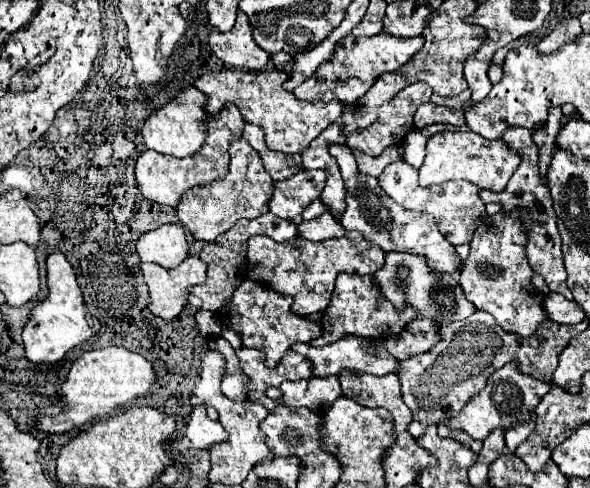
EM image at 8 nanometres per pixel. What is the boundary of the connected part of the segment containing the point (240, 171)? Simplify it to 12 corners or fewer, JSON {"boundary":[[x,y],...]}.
{"boundary":[[245,141],[229,145],[229,173],[191,187],[175,213],[213,241],[241,217],[267,211],[273,179]]}

